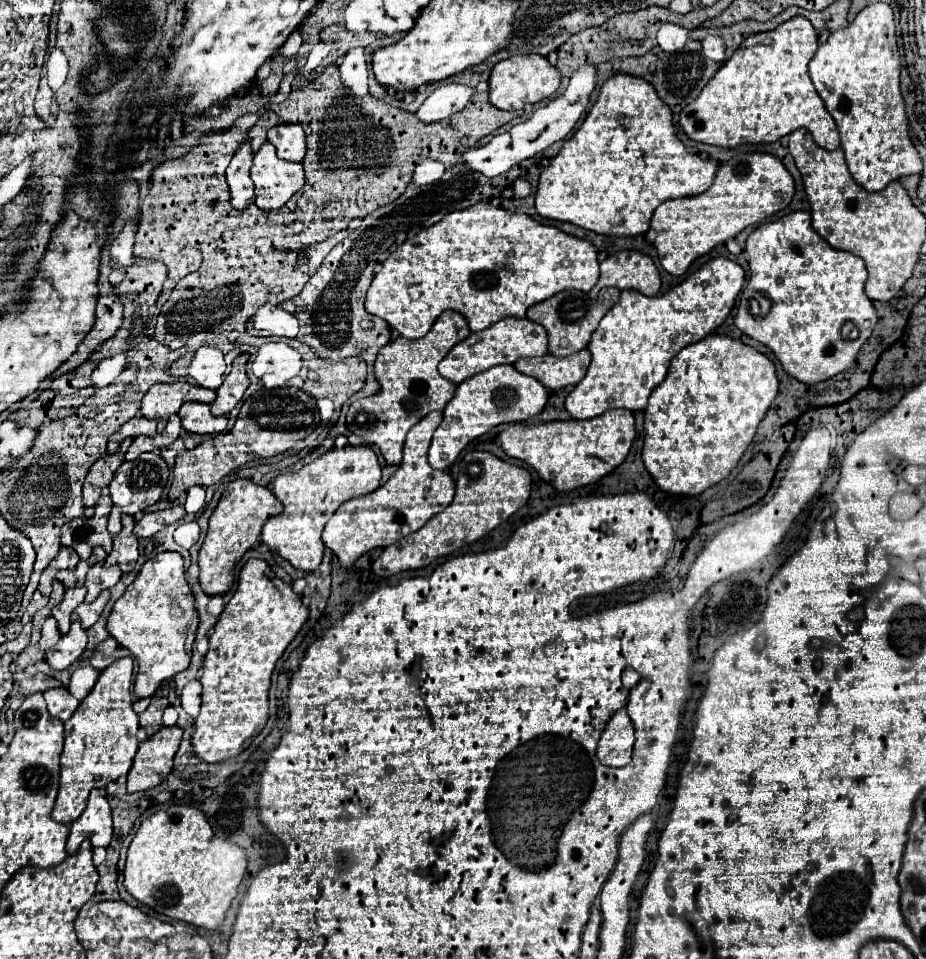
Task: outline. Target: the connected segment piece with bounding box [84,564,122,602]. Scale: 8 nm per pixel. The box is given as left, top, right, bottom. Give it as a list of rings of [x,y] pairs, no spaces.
[[[94,564],[88,574],[86,574],[86,588],[88,588],[88,594],[86,594],[86,602],[94,602],[96,596],[104,590],[104,588],[112,588],[122,576],[122,570],[118,566],[110,566],[110,568],[104,568],[102,564]]]

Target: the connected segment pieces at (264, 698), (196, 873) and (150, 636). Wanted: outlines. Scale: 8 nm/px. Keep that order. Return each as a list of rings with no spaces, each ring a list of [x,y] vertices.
[[[250,558],[238,576],[232,600],[220,614],[202,664],[202,708],[192,744],[200,760],[222,762],[242,754],[268,720],[272,670],[308,618],[308,608],[290,584],[276,580],[264,560]]]
[[[174,804],[168,810],[156,812],[150,818],[142,820],[130,848],[128,848],[128,858],[126,858],[126,868],[124,868],[124,888],[142,904],[158,910],[160,914],[182,920],[200,928],[216,930],[226,916],[228,906],[238,894],[238,886],[246,874],[246,854],[238,844],[226,842],[218,838],[204,812],[186,806],[186,804]]]
[[[160,552],[152,556],[136,576],[136,582],[130,584],[124,594],[112,606],[108,616],[108,632],[122,648],[128,648],[138,660],[138,674],[134,680],[134,692],[138,698],[154,696],[162,680],[174,678],[178,672],[186,670],[192,656],[192,644],[198,628],[198,614],[194,610],[194,596],[184,578],[184,560],[178,552]]]

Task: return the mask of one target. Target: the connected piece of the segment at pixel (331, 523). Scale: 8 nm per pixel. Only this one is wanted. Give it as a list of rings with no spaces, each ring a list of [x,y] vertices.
[[[430,412],[414,424],[404,442],[404,458],[398,470],[378,490],[346,500],[328,520],[322,532],[324,544],[338,556],[342,566],[352,566],[364,552],[380,546],[386,548],[400,538],[416,532],[432,516],[442,512],[454,498],[454,480],[448,472],[440,472],[428,464],[428,446],[434,430],[442,420],[442,412]]]

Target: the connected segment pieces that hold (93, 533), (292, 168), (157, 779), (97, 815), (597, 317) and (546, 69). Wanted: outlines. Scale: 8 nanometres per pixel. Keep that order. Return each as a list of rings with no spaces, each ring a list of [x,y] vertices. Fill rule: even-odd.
[[[104,494],[96,502],[96,514],[92,518],[74,518],[72,522],[64,524],[60,536],[62,546],[76,550],[82,560],[90,558],[94,546],[102,546],[106,552],[110,552],[112,536],[106,530],[110,508],[112,508],[112,500],[110,496]]]
[[[264,142],[256,152],[250,174],[260,210],[282,208],[304,186],[302,164],[280,160],[270,142]]]
[[[164,726],[148,740],[140,742],[128,772],[128,792],[142,792],[158,786],[172,770],[172,758],[182,740],[180,726]]]
[[[102,790],[90,792],[82,816],[70,824],[70,836],[66,842],[68,854],[76,854],[82,840],[90,840],[92,846],[104,848],[112,840],[112,814]]]
[[[564,290],[554,294],[552,298],[538,302],[528,308],[528,318],[542,324],[548,332],[548,352],[554,356],[570,356],[588,346],[592,332],[610,310],[610,304],[592,302],[586,292],[580,290]]]
[[[516,54],[492,68],[488,86],[492,106],[500,110],[522,110],[526,104],[536,104],[550,98],[560,86],[560,76],[558,70],[540,54]]]

